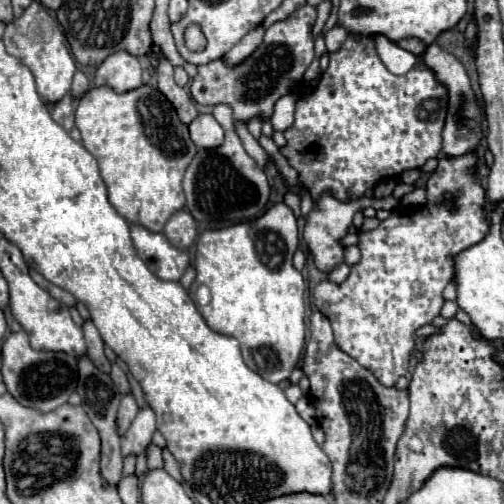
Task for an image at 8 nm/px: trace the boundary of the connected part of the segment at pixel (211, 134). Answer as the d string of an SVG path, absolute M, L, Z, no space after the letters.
M199 115L189 125L191 141L197 145L197 149L213 149L221 145L223 141L223 129L215 121L213 115Z

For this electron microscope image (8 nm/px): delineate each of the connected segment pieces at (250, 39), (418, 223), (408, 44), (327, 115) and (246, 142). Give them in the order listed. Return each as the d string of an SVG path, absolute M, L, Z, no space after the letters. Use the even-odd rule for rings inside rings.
M257 27L257 29L253 29L251 33L247 33L247 35L223 57L223 61L227 61L229 67L239 65L241 61L245 61L245 59L263 43L263 33L265 33L263 27ZM229 61L233 61L233 63L229 63Z
M469 153L469 157L457 157L457 161L445 161L445 157L441 157L439 167L427 181L429 203L413 213L393 213L373 231L361 231L357 245L361 251L361 261L351 267L349 277L343 283L321 281L313 291L313 303L331 321L339 349L349 353L359 365L371 369L383 385L395 385L395 381L407 373L415 351L415 331L431 323L441 313L445 303L443 289L455 277L455 257L479 243L489 231L489 223L483 213L485 191L475 177L475 163L475 153ZM445 193L457 195L457 213L451 213L449 203L443 197Z
M415 38L403 39L397 42L397 44L400 47L403 47L403 49L407 49L407 51L415 53L415 55L421 55L421 53L423 53L423 51L425 50L425 47L427 47L427 45L421 43L421 41Z
M351 33L339 51L329 53L329 67L321 75L317 87L309 95L299 97L295 107L295 123L283 131L287 143L279 151L289 161L289 165L299 171L299 185L309 191L315 203L325 193L331 193L343 203L349 203L361 199L365 191L373 189L379 181L397 177L409 169L419 169L425 165L427 159L437 157L441 151L441 131L445 123L445 113L445 87L435 81L429 69L419 65L407 75L393 75L377 57L371 39L357 39L357 35Z
M235 121L235 133L239 135L239 139L241 139L241 143L243 143L245 151L247 151L247 153L257 161L257 165L259 165L259 167L265 167L265 163L269 161L267 153L259 147L257 139L253 139L253 137L251 137L251 133L247 131L247 127L245 127L241 121Z

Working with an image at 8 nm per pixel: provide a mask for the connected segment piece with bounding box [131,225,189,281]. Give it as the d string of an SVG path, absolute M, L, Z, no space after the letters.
M131 225L131 239L151 273L165 281L179 281L189 265L189 255L169 243L163 233L153 233L141 225Z

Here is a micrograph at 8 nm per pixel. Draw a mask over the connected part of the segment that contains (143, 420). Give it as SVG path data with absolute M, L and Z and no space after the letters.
M141 409L131 423L129 431L121 437L121 455L139 455L145 451L145 447L151 443L151 435L155 431L155 415L153 411Z

